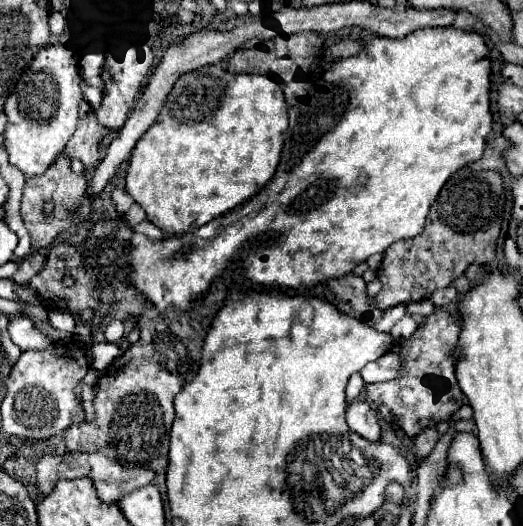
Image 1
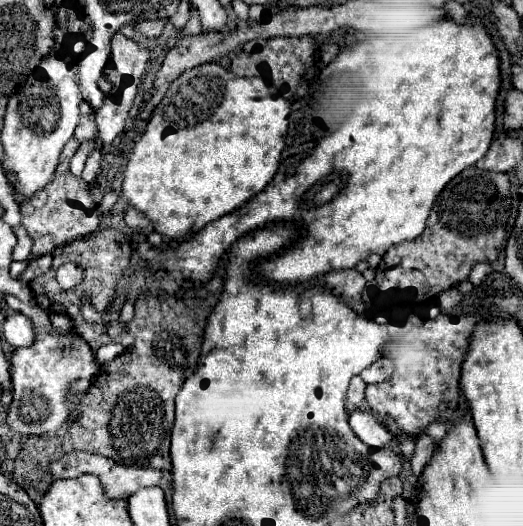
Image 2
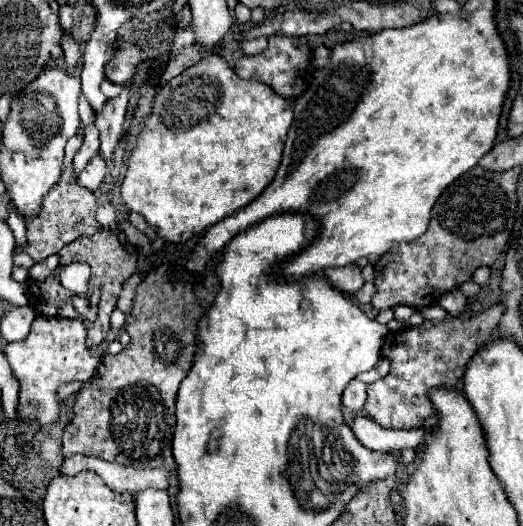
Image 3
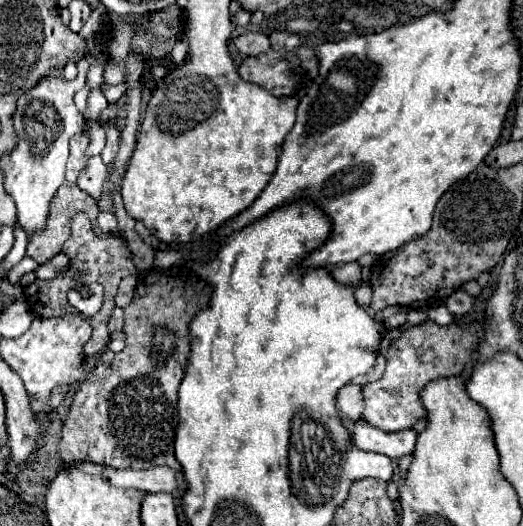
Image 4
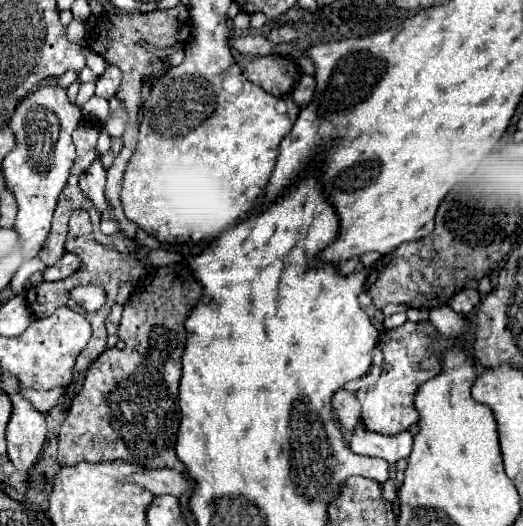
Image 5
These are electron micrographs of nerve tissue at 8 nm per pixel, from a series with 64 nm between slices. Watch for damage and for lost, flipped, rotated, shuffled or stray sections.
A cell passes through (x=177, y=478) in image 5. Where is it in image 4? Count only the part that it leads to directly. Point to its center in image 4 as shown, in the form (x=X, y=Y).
(x=160, y=480)

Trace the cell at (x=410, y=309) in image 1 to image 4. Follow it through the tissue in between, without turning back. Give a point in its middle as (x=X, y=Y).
(x=440, y=315)

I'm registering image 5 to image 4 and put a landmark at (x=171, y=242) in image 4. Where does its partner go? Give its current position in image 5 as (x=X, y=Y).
(x=171, y=242)

